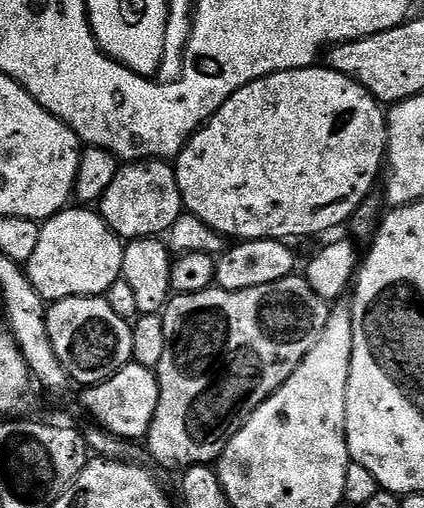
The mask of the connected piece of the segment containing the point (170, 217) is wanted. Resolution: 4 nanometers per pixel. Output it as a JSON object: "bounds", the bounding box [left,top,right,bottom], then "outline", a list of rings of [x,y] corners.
{"bounds":[98,159,184,242],"outline":[[[164,159],[121,164],[114,175],[114,183],[106,187],[104,196],[98,202],[100,216],[125,242],[167,234],[183,209],[184,201],[180,198],[175,168]]]}

